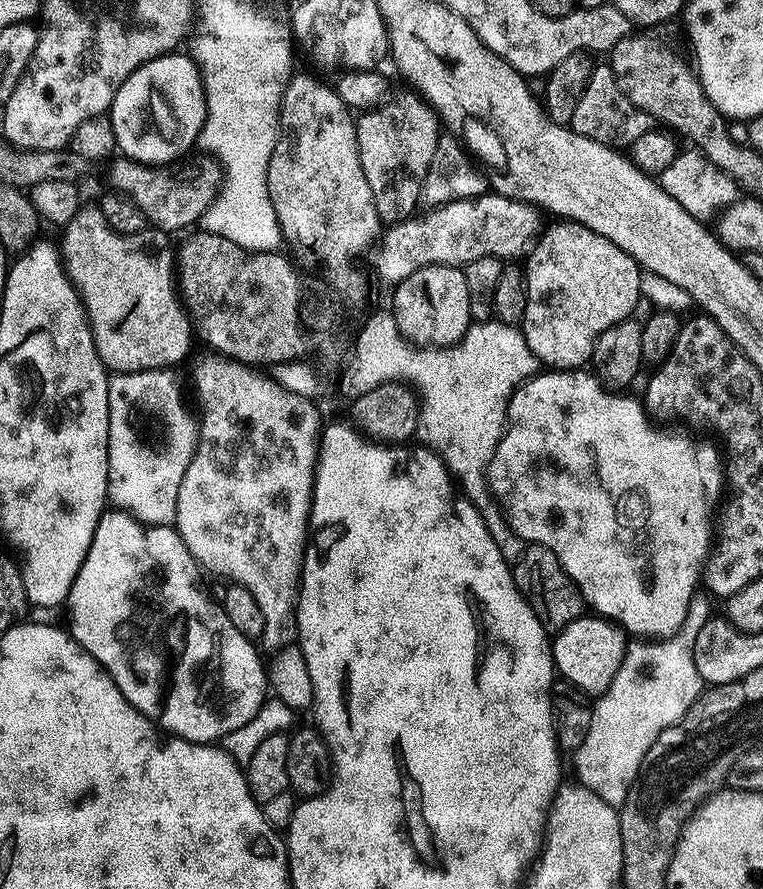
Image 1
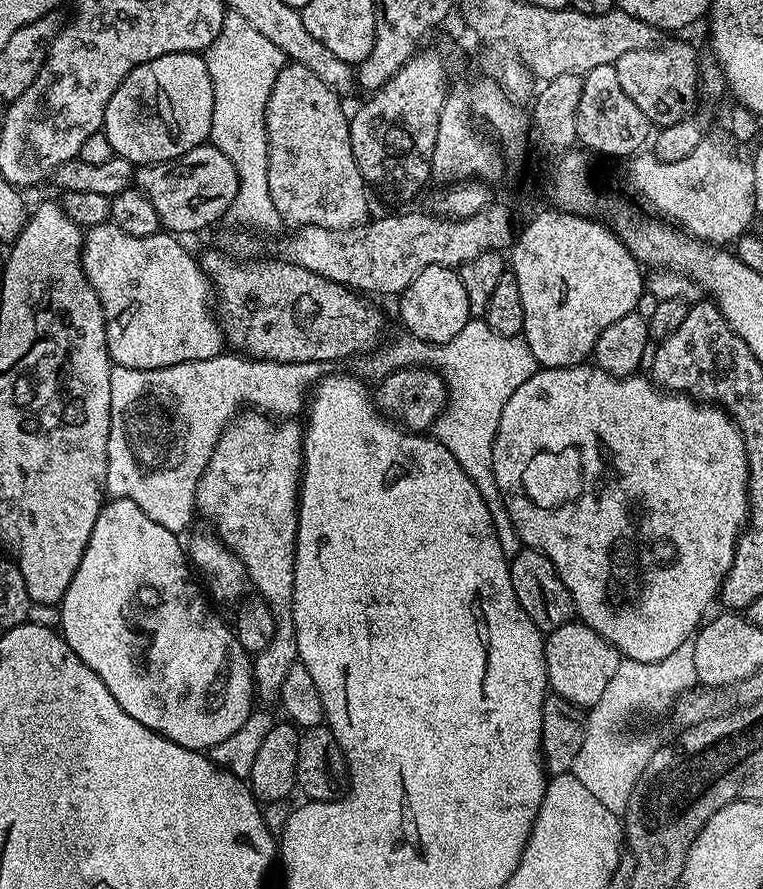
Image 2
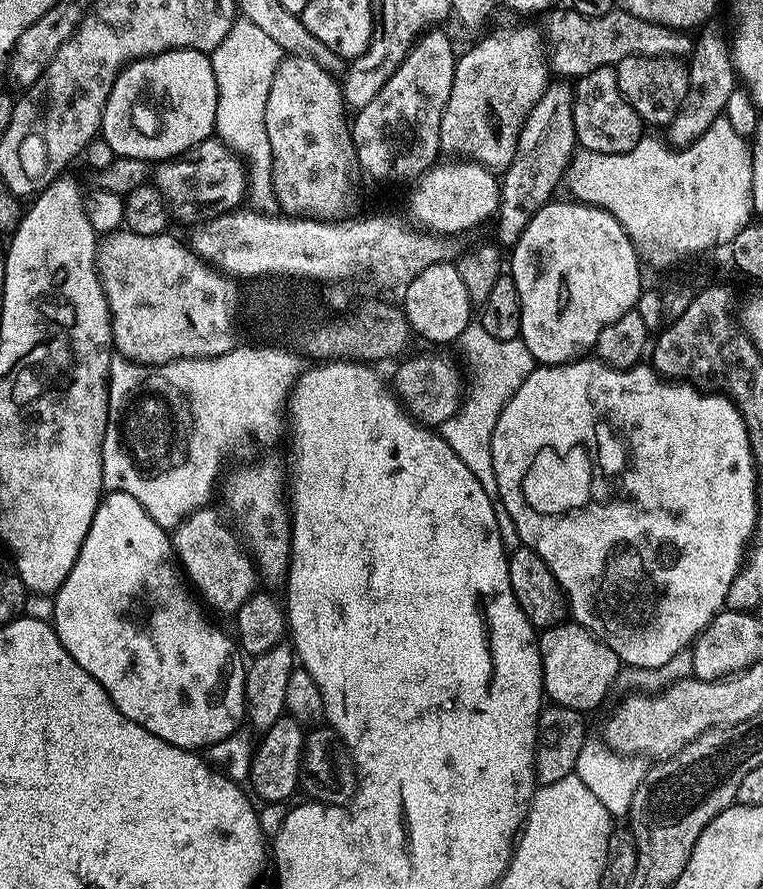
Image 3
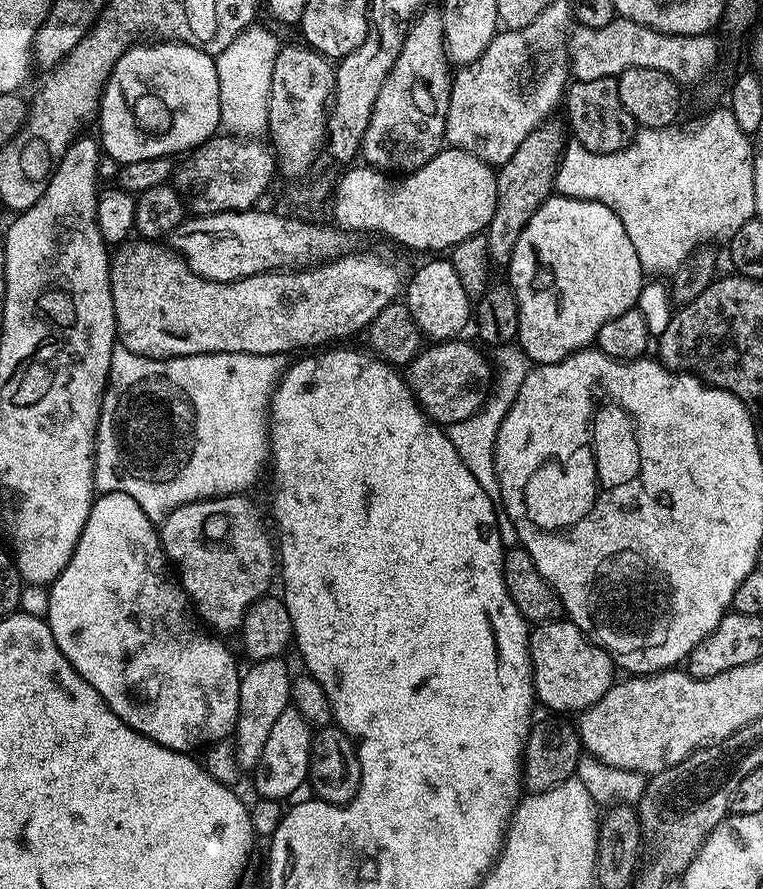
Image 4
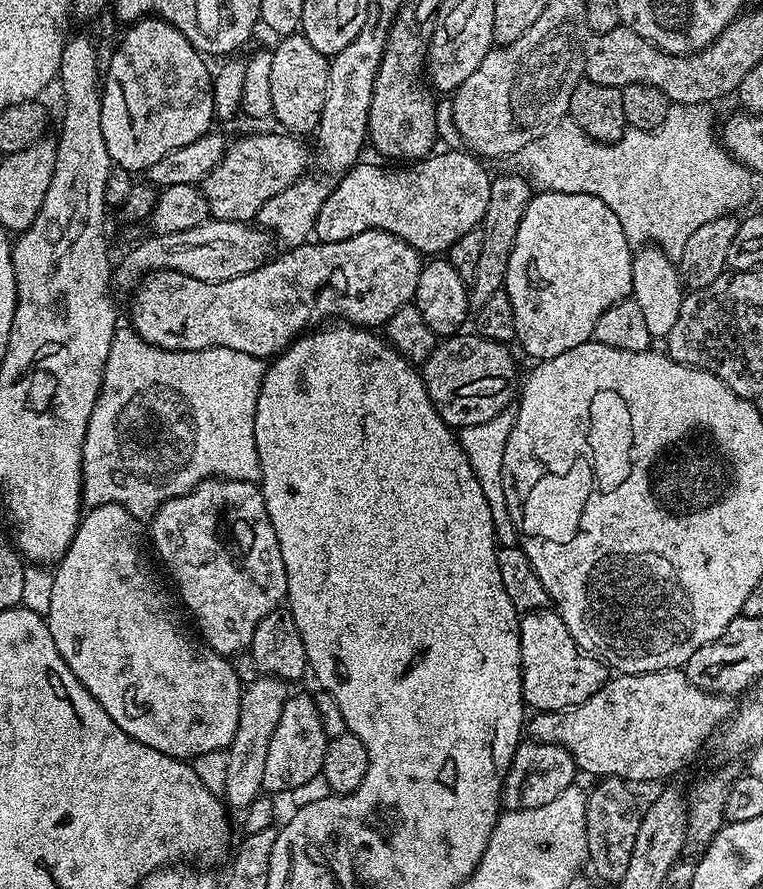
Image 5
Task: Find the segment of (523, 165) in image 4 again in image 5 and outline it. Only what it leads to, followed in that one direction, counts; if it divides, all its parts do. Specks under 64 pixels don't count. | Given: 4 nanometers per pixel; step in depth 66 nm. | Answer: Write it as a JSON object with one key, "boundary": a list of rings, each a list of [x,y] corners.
{"boundary":[[[523,175],[496,176],[490,186],[490,200],[487,203],[480,233],[482,234],[482,255],[468,289],[469,309],[475,310],[487,302],[493,294],[498,294],[504,286],[506,270],[510,266],[510,250],[514,250],[514,238],[522,222],[522,214],[534,195],[533,185]]]}

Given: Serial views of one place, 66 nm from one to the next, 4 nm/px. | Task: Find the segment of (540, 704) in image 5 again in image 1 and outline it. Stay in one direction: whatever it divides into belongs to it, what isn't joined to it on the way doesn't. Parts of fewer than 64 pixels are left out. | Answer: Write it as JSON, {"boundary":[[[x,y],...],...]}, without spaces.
{"boundary":[[[595,614],[579,616],[565,628],[555,633],[552,645],[552,662],[557,673],[560,672],[576,688],[589,692],[592,698],[603,694],[614,682],[618,666],[622,666],[626,636],[617,625]]]}

